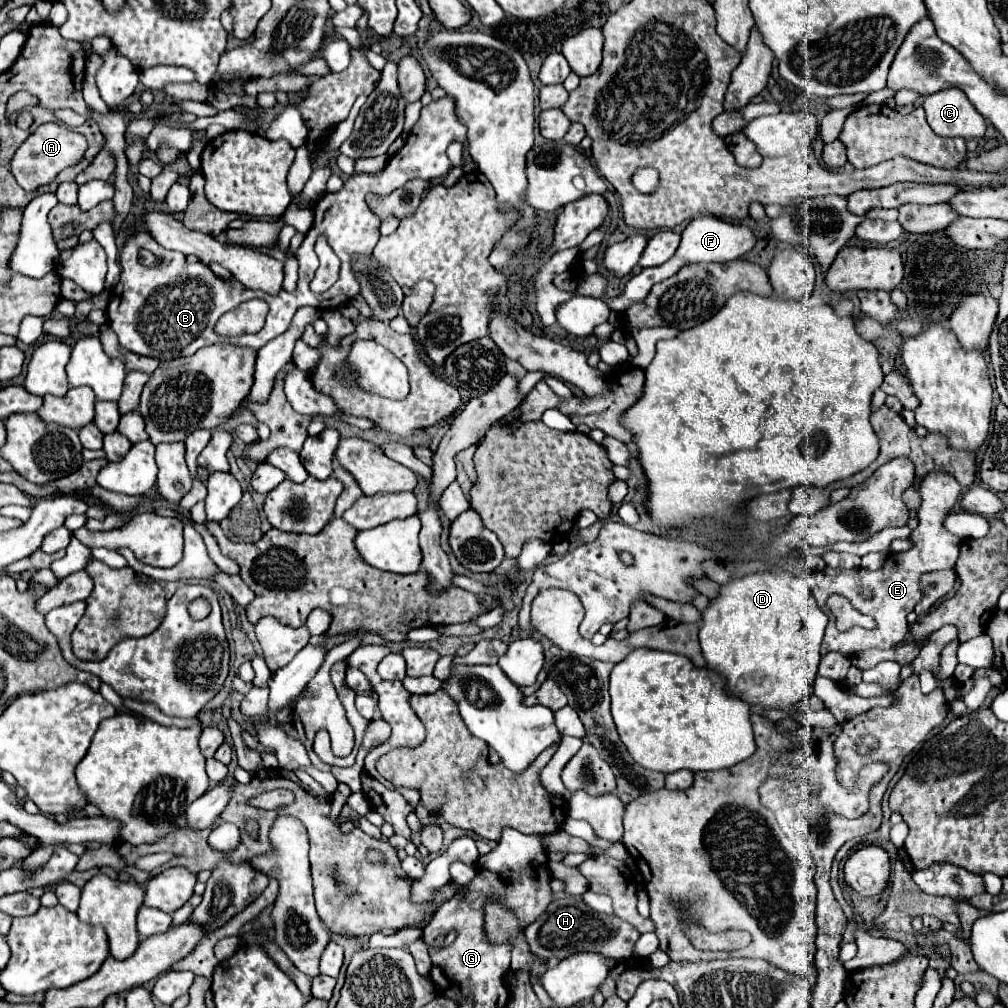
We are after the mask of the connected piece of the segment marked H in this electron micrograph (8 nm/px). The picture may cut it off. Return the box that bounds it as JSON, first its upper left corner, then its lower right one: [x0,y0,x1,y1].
[525,895,639,961]

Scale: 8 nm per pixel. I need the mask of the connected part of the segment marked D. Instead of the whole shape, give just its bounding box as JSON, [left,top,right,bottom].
[699,571,827,715]

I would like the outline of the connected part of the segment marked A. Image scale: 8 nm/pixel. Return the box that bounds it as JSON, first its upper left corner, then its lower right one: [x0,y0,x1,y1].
[11,123,87,191]

